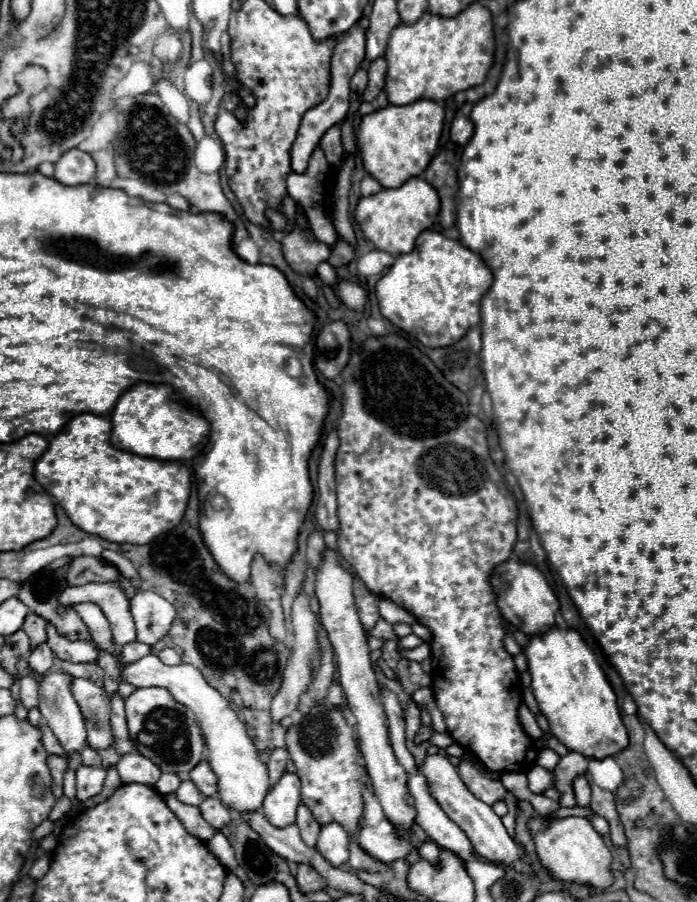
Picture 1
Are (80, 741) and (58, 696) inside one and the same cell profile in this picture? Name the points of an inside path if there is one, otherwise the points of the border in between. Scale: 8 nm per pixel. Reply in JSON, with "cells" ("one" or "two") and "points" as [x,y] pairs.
{"cells":"one","points":[[72,726]]}

